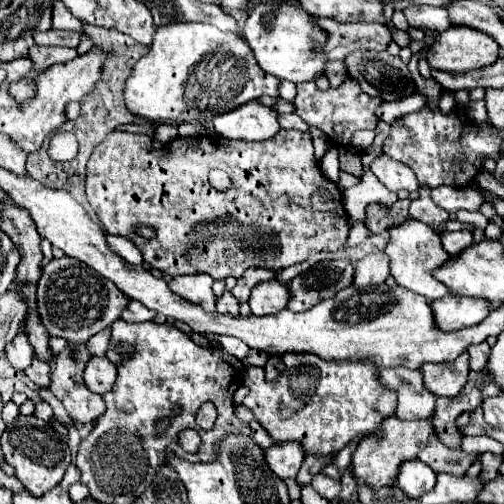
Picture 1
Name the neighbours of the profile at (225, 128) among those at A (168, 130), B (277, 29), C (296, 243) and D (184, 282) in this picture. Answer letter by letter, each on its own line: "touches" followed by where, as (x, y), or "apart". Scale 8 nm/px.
A: apart
B: apart
C: touches (244, 139)
D: apart

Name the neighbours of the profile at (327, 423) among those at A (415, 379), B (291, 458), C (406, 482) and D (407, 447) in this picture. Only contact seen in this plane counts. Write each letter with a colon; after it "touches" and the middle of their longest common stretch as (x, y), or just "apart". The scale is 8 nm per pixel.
A: touches (390, 388)
B: touches (295, 440)
C: apart
D: touches (379, 426)

